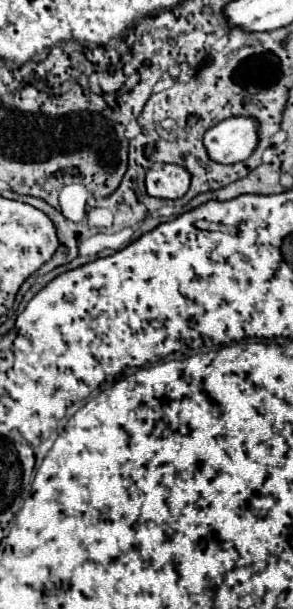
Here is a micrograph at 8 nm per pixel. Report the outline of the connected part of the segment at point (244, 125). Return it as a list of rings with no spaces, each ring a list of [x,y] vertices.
[[[251,117],[225,119],[205,133],[203,145],[217,163],[245,161],[257,147],[257,123]]]

